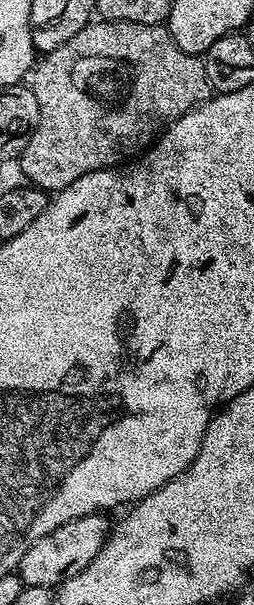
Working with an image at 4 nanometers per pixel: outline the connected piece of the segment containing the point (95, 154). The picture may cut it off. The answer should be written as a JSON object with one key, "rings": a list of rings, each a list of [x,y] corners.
{"rings":[[[104,19],[89,21],[73,38],[63,43],[62,46],[44,54],[36,62],[35,68],[32,70],[31,88],[35,95],[35,100],[39,103],[39,123],[27,143],[27,147],[21,153],[19,166],[21,165],[21,173],[25,176],[22,178],[28,184],[36,185],[37,188],[46,191],[56,191],[63,187],[71,187],[71,183],[75,183],[75,179],[83,179],[83,175],[87,175],[91,171],[107,169],[124,162],[130,155],[136,154],[142,147],[148,146],[164,130],[165,126],[170,125],[172,121],[180,119],[194,105],[201,104],[211,93],[207,83],[207,75],[205,74],[204,60],[200,56],[179,48],[164,24],[144,25],[143,23],[131,23],[130,21],[107,21]]]}

